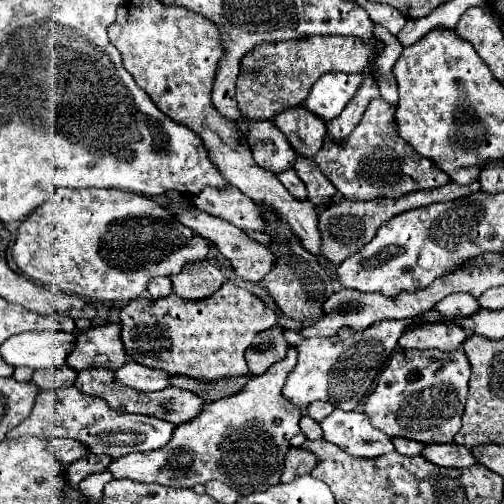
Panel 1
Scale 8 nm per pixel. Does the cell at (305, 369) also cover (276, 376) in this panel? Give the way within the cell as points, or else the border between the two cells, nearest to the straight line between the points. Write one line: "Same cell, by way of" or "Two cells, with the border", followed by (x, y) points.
Two cells, with the border (289, 346), (294, 346), (297, 349), (298, 363), (288, 376), (286, 385), (283, 387), (283, 395), (303, 411)

